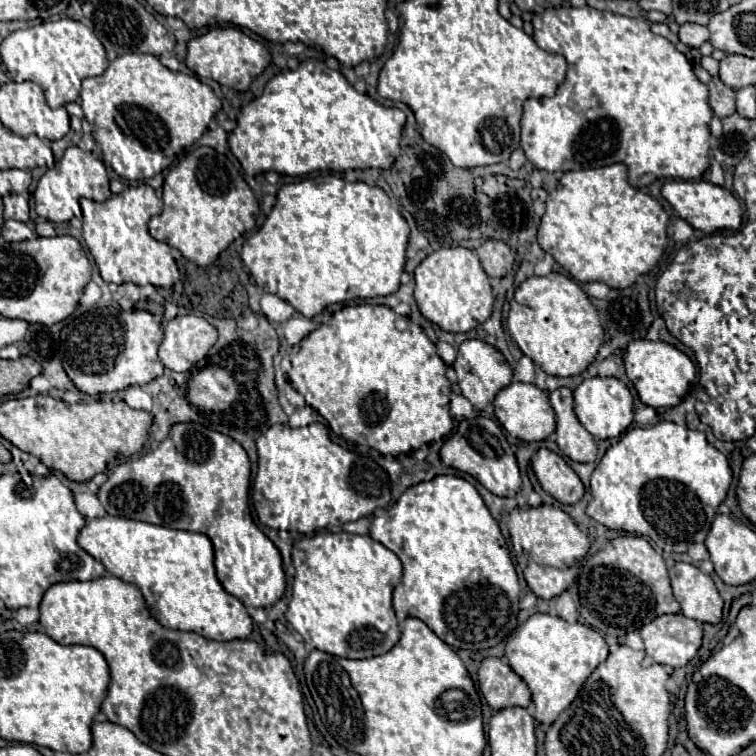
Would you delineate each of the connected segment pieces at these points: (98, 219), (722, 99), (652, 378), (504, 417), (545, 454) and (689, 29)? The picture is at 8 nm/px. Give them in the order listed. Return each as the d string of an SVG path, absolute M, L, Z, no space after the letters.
M150 185L128 187L102 203L82 197L80 207L84 215L82 235L106 283L150 283L154 287L172 287L180 279L176 261L170 255L170 245L156 241L148 233L150 217L162 211L162 199L156 197Z
M712 77L712 81L708 83L708 89L710 89L710 107L716 117L724 119L736 111L736 105L734 105L736 91L724 85L720 77Z
M632 341L624 353L624 365L626 375L634 383L640 401L654 409L670 409L678 405L696 381L696 367L690 357L664 341Z
M512 381L508 387L504 387L494 399L494 415L510 435L522 441L542 441L556 429L556 417L548 401L548 393L538 389L534 383Z
M540 449L532 457L532 469L546 493L550 493L560 503L578 503L584 495L584 485L580 477L570 469L570 465L550 449Z
M684 23L684 25L680 25L678 37L684 45L698 49L704 41L710 39L710 31L704 25L698 25L698 23Z

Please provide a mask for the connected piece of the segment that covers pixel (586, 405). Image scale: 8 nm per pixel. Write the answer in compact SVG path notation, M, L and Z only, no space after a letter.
M590 377L584 379L574 391L574 411L578 421L596 439L614 439L630 427L634 419L634 399L626 383L616 377Z

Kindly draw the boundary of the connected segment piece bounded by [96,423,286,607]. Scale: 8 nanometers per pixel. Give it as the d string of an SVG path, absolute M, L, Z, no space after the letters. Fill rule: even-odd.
M176 423L170 429L168 437L154 451L144 453L140 459L134 457L122 465L116 465L110 471L108 481L100 485L96 495L108 515L208 535L214 545L216 573L222 587L238 597L246 607L268 607L284 595L286 581L282 569L282 555L276 545L256 527L248 507L248 489L250 459L240 443L200 423Z

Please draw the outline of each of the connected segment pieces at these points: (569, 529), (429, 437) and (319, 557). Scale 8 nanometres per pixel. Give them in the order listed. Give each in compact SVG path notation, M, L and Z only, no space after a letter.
M552 505L524 507L512 509L508 519L508 531L512 537L512 547L516 553L516 561L524 571L524 579L532 593L540 599L558 597L566 591L576 579L578 559L584 557L590 549L590 539L578 525L572 521L568 513Z
M350 305L350 307L344 307L340 309L336 315L332 315L332 319L327 324L322 324L316 331L312 331L310 335L306 335L296 351L294 351L294 357L290 353L290 361L294 359L294 367L290 369L288 377L290 383L294 385L294 389L301 395L304 395L306 403L310 407L314 407L326 421L328 425L332 427L332 431L336 431L338 435L342 435L344 439L348 441L354 441L354 443L366 443L370 445L372 449L380 451L382 455L402 455L402 453L408 453L412 449L420 449L422 445L428 445L432 441L440 441L444 439L450 431L452 431L452 417L450 417L450 407L448 407L448 393L450 393L450 385L448 385L448 379L446 379L446 363L438 357L436 353L436 347L434 343L426 337L426 333L414 325L414 323L408 323L408 329L406 331L400 331L396 327L396 313L386 307L386 305Z
M346 531L318 533L294 543L292 561L296 567L296 577L286 619L294 625L304 643L318 651L348 659L376 657L390 651L398 643L400 627L392 609L392 591L400 583L402 563L390 549L374 541L370 535L354 535Z

